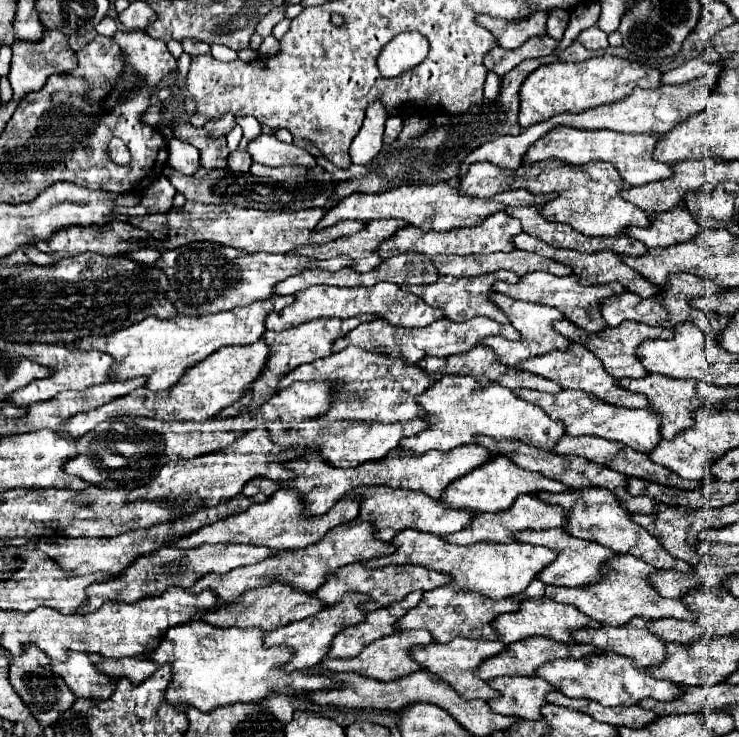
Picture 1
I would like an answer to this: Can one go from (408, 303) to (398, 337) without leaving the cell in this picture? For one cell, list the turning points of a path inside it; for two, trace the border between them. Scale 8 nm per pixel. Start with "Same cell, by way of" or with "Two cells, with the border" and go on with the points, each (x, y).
Two cells, with the border (376, 318), (385, 320), (392, 326), (415, 328), (428, 326), (428, 324), (443, 317)

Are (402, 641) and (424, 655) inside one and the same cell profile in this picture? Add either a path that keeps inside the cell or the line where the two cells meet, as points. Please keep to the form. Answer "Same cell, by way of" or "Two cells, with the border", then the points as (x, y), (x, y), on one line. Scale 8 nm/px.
Two cells, with the border (421, 669), (420, 664), (418, 664), (415, 660), (411, 659), (409, 651), (414, 646), (429, 644), (433, 641)

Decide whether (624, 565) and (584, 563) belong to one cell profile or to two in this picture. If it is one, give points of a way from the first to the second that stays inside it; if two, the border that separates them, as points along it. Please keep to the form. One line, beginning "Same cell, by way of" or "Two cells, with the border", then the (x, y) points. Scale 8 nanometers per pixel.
Two cells, with the border (605, 570), (606, 564), (610, 563), (611, 559), (615, 557), (615, 555)

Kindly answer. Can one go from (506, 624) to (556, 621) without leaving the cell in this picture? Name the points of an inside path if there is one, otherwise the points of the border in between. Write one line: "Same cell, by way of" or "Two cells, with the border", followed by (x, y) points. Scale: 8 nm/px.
Same cell, by way of (531, 627)

